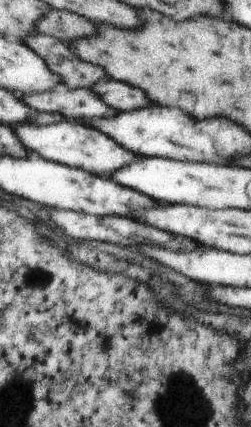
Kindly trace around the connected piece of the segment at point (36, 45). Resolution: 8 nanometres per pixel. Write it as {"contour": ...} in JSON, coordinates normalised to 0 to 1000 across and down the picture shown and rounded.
{"contour":[[[163,77],[124,80],[100,89],[100,105],[131,115],[187,145],[207,171],[247,180],[247,192],[279,208],[371,206],[402,183],[430,173],[402,152],[331,143],[271,103],[207,84]]]}

